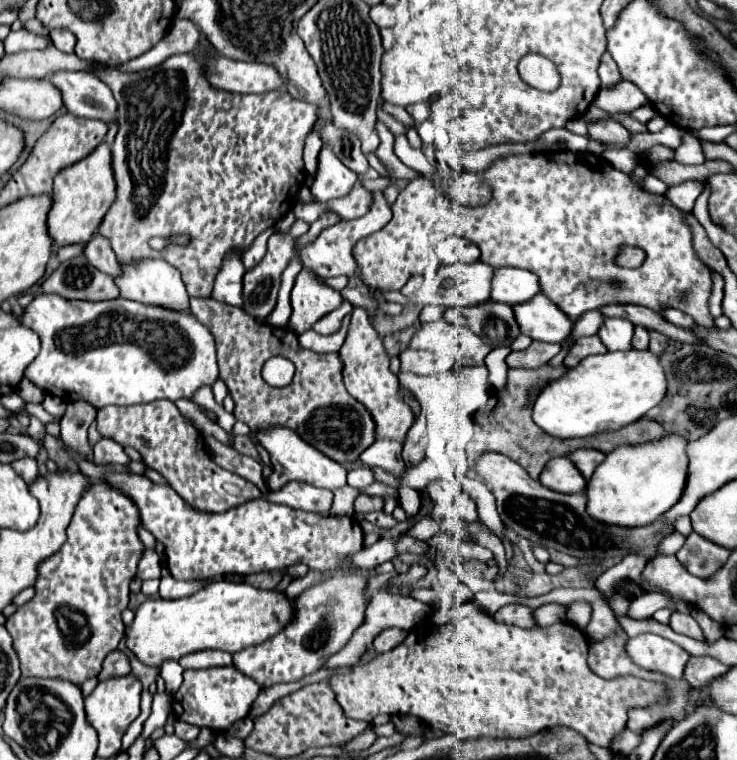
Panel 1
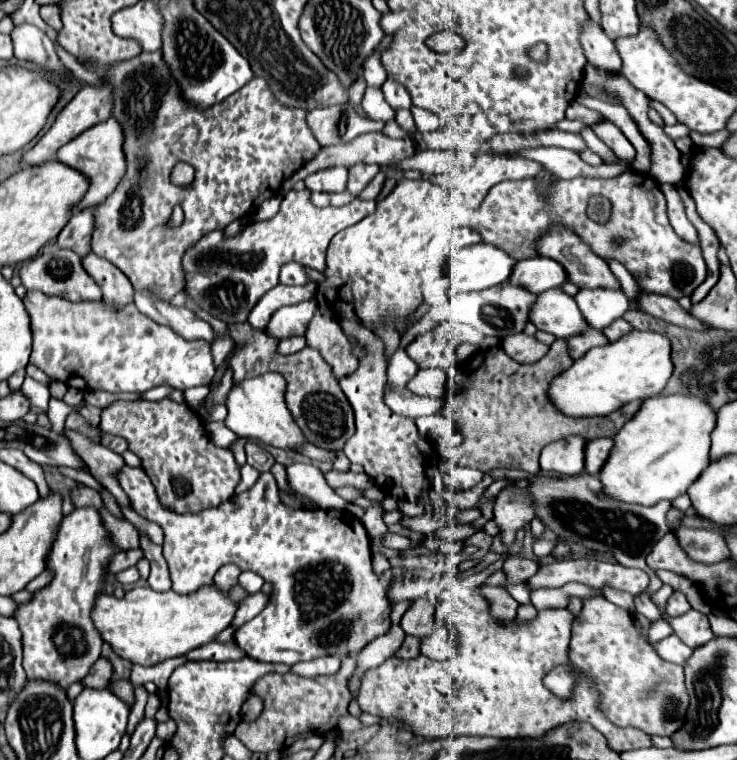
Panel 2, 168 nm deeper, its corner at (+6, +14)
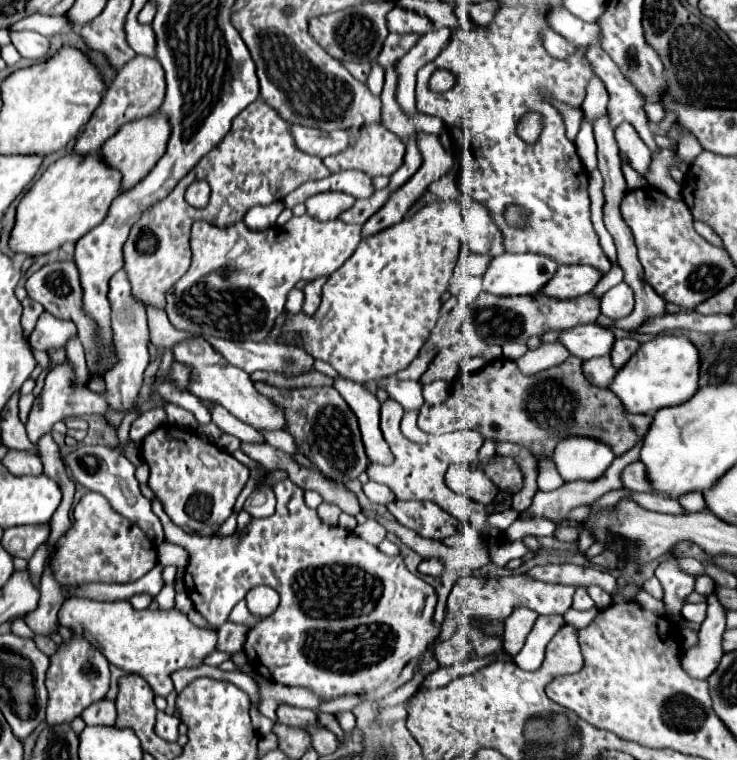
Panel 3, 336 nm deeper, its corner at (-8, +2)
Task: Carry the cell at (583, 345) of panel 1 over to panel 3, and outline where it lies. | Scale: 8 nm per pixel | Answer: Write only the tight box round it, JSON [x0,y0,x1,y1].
[582,354,616,388]

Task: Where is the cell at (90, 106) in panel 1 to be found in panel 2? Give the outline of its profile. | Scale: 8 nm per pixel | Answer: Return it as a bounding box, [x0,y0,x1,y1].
[10,24,66,80]

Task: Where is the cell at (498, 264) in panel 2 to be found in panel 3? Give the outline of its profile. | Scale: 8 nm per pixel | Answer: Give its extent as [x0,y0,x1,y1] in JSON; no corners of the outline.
[482,254,558,296]

